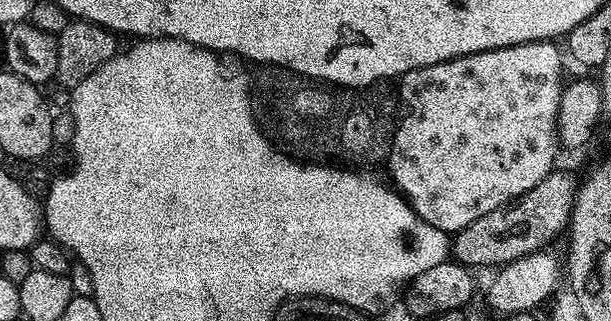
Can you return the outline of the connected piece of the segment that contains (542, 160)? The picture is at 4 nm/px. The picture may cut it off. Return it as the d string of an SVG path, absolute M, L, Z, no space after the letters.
M529 40L523 44L517 44L516 46L504 46L503 48L497 48L496 50L484 50L483 52L477 52L476 54L468 54L467 56L461 56L460 58L452 58L451 60L445 60L444 62L436 62L436 66L420 66L416 70L408 70L400 77L399 88L396 88L397 95L400 97L401 103L406 104L410 109L405 112L401 117L400 123L394 130L394 145L390 147L390 154L388 157L388 165L390 164L390 176L393 187L397 189L401 195L405 196L410 202L411 208L418 216L418 218L424 221L431 228L439 228L444 230L447 234L453 234L458 232L464 226L468 226L472 222L476 222L476 218L484 218L488 214L492 214L498 208L505 208L511 202L518 200L528 190L532 190L538 185L541 180L548 175L548 173L555 171L556 164L554 159L558 156L558 146L560 148L560 117L562 114L562 92L564 89L564 79L562 80L562 56L564 60L564 52L561 47L557 48L557 43L554 40Z

